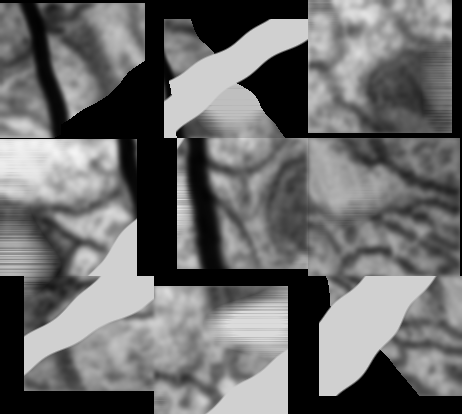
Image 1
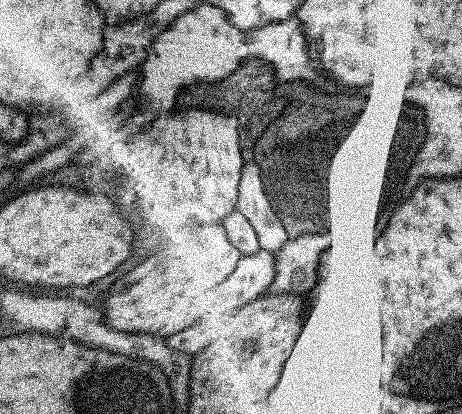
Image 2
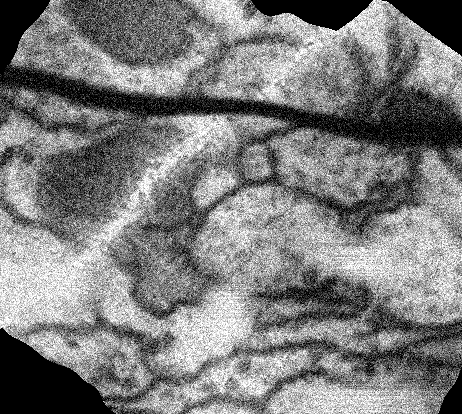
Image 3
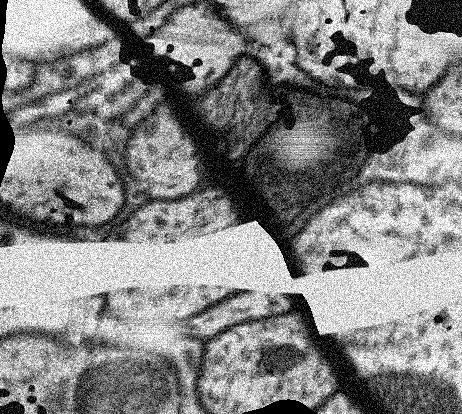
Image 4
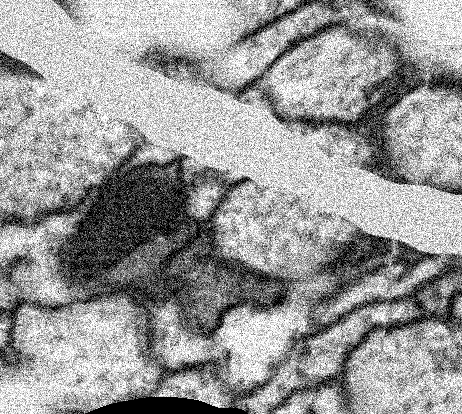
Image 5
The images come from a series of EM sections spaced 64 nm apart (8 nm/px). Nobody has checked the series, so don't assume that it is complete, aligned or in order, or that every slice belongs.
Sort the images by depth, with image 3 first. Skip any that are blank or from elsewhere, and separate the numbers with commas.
3, 5, 2, 4, 1

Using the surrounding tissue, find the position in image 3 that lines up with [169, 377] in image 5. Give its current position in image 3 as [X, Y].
[106, 331]

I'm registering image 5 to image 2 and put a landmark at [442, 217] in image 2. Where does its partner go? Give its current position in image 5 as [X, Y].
[62, 170]

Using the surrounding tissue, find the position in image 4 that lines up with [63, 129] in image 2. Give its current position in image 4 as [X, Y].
[70, 75]

